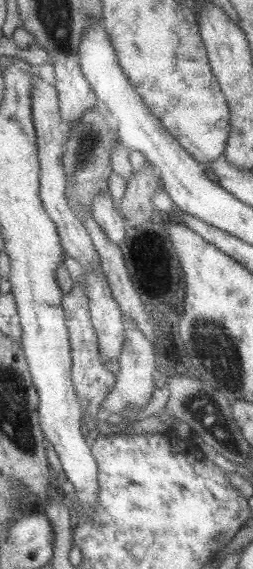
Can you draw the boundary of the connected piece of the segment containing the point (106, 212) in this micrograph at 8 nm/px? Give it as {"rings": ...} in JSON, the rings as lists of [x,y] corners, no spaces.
{"rings":[[[105,190],[95,198],[93,216],[112,242],[118,244],[123,242],[126,238],[125,218],[116,210],[110,191]]]}

